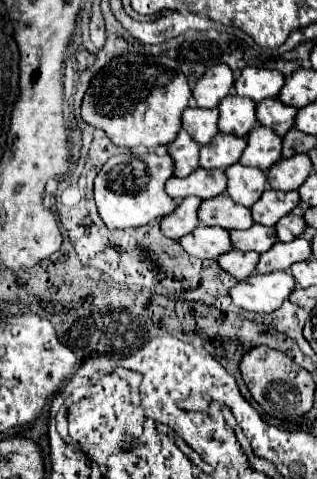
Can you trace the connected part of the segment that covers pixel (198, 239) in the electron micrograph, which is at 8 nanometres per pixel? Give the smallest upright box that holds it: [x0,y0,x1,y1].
[178,227,232,259]

